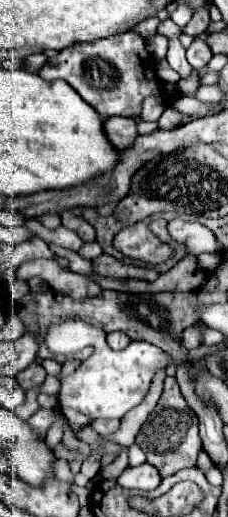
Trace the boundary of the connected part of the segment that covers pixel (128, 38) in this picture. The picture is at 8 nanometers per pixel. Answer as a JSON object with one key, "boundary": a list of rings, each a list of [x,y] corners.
{"boundary":[[[124,32],[66,48],[54,58],[48,58],[48,62],[40,68],[38,74],[44,80],[58,78],[68,82],[100,114],[100,118],[108,118],[138,116],[140,104],[148,96],[170,98],[170,94],[166,94],[152,68],[152,54],[146,52],[144,38],[140,38],[134,32]]]}

